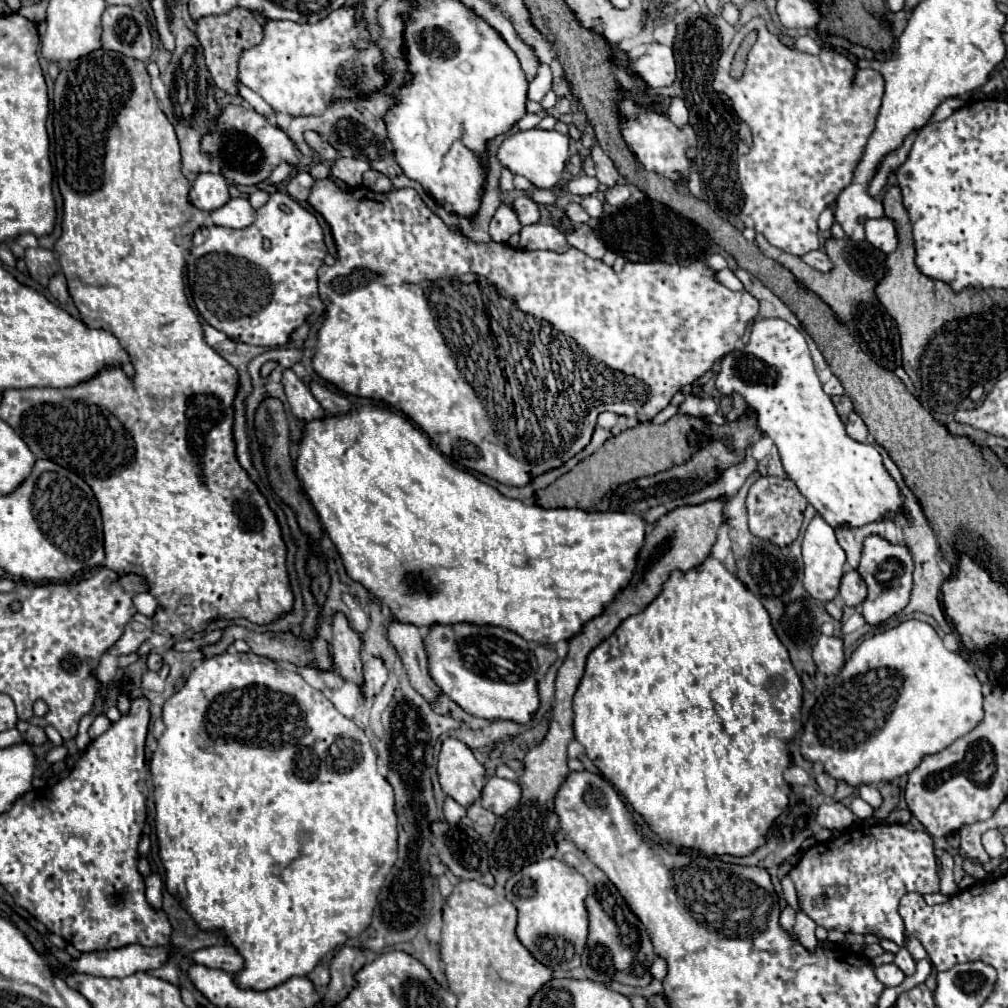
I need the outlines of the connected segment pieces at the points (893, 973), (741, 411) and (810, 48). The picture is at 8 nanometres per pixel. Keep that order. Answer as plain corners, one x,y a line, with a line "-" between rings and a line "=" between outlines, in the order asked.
893,963
877,967
877,971
875,971
875,973
877,973
877,979
879,979
885,987
897,987
897,985
901,985
901,983
903,983
903,979
905,979
903,971
899,971
=
734,393
732,395
732,410
727,415
728,420
737,420
739,417
743,416
745,414
745,411
747,409
747,404
745,400
738,394
=
799,37
799,39
795,41
795,47
797,47
799,51
803,51
803,53
813,53
813,55
817,55
817,53
821,51
821,47
815,43
813,37

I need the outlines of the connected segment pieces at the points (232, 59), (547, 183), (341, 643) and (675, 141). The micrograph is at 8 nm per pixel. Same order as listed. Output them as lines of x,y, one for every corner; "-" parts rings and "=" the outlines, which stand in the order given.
235,7
231,9
231,13
223,13
223,15
215,15
215,17
201,17
195,23
195,35
203,47
205,53
205,63
207,69
211,73
211,79
215,81
215,85
231,95
237,93
235,87
235,79
237,79
237,59
239,53
255,43
261,41
261,23
259,19
243,7
=
529,129
519,131
511,137
507,137
499,147
499,161
509,167
515,175
523,175
539,189
551,189
559,185
565,165
569,161
569,135
563,135
559,131
543,131
543,129
=
345,613
333,615
333,637
331,637
331,655
335,665
339,667
339,675
347,681
361,683
363,671
361,671
361,637
355,629
349,627
=
621,101
619,103
619,115
621,115
621,133
623,139
627,141
629,149
637,155
637,159
645,165
647,171
657,171
673,181
687,181
687,171
689,171
689,159
685,157
685,149
689,145
695,145
695,131
691,125
685,129
677,129
667,115
655,115
631,101

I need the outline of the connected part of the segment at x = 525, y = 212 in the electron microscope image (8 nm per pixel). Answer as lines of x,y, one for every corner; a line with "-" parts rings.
521,195
513,201
513,209
519,215
519,221
523,225
533,225
539,221
539,205
529,197
529,195

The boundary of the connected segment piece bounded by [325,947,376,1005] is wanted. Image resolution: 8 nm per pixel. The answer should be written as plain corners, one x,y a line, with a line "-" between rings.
341,947
331,959
331,983
325,991
325,1003
339,1003
355,987
353,973
375,958
376,955
363,951
361,947

